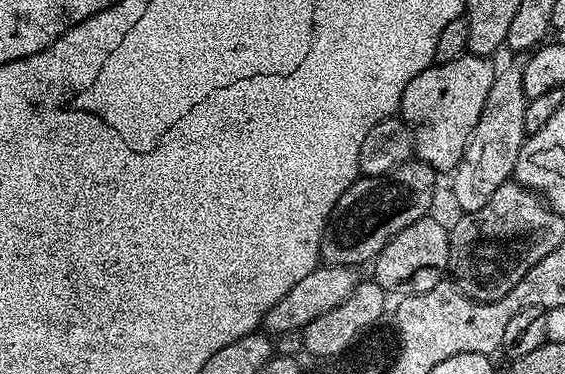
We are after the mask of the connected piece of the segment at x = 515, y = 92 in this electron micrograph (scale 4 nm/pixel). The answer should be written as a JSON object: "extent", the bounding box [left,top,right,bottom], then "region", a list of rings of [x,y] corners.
{"extent":[451,64,530,214],"region":[[[519,64],[509,69],[501,68],[494,79],[494,87],[490,87],[490,95],[486,95],[486,107],[482,107],[482,115],[478,119],[478,127],[474,127],[474,135],[470,135],[466,151],[451,174],[452,193],[456,196],[456,205],[461,214],[478,211],[478,207],[486,207],[490,195],[502,187],[512,177],[514,167],[518,163],[518,155],[522,151],[526,134],[526,107],[530,98],[522,87],[523,68]]]}

